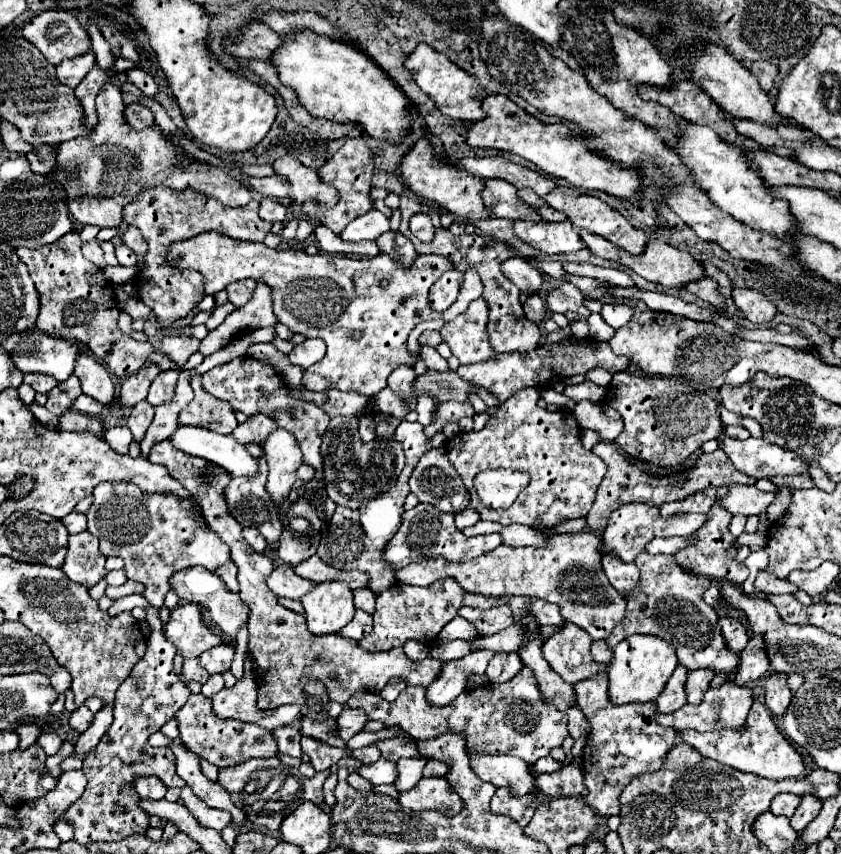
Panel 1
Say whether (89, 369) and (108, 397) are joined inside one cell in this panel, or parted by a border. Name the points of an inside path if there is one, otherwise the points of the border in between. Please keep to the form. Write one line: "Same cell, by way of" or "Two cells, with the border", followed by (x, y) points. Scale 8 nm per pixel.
Same cell, by way of (104, 382)

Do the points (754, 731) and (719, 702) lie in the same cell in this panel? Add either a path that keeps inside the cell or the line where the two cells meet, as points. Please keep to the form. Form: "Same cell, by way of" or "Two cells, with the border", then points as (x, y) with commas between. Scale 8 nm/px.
Two cells, with the border (678, 731), (692, 730), (700, 733), (720, 732), (728, 729), (742, 731), (754, 701)

